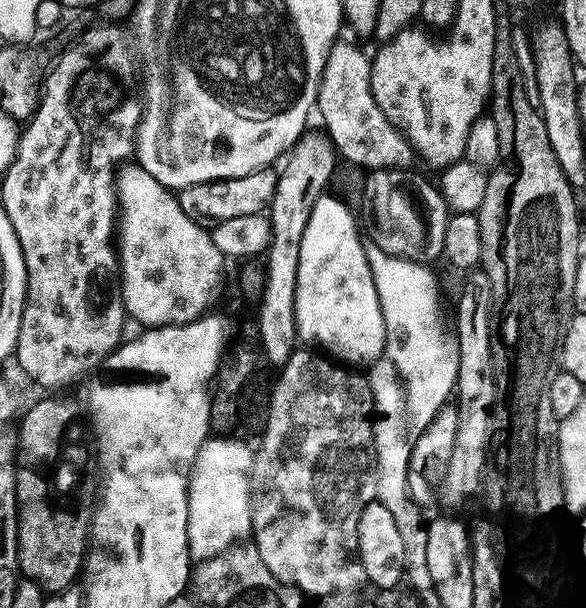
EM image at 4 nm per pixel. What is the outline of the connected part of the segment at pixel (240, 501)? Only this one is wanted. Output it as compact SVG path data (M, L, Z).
M216 435L204 442L203 447L196 456L196 466L192 469L192 480L188 487L188 552L193 562L199 563L209 561L219 553L229 552L233 548L235 541L240 541L244 536L251 534L254 529L252 521L252 481L248 476L252 473L252 449L244 441L231 441L233 438L228 435Z

